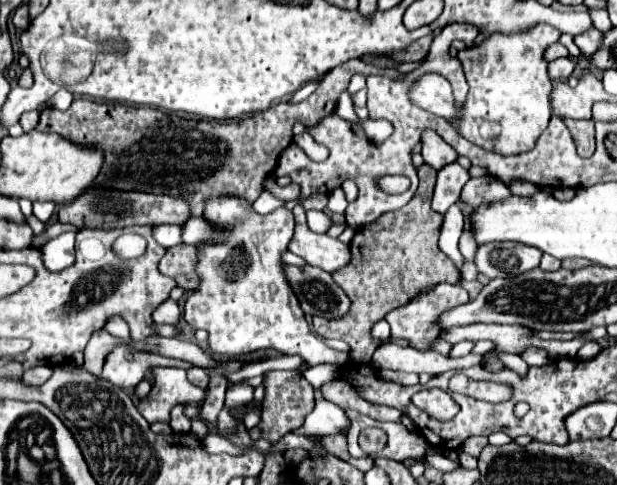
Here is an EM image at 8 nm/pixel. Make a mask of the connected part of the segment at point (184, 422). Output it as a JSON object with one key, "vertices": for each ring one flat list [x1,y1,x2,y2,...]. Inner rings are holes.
{"vertices":[[177,405,171,411,171,421,169,425,173,427,175,433,187,433,191,427,191,420,184,413,185,406]]}

